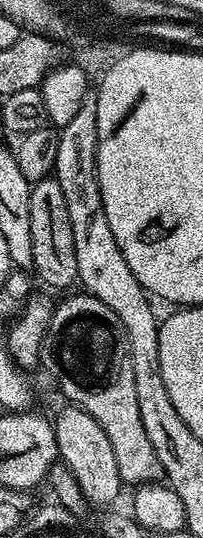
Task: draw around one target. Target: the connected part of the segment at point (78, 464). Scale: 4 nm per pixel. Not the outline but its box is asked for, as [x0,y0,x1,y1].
[53,407,121,505]

